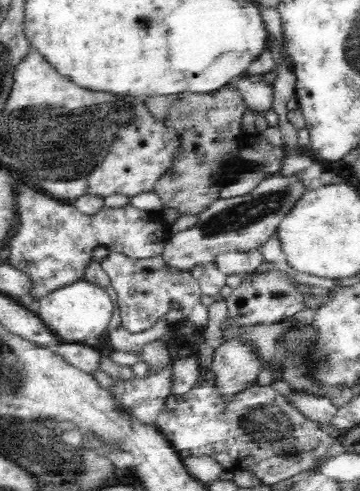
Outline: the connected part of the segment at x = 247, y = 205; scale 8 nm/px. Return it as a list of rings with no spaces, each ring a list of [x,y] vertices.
[[[265,174],[264,181],[252,193],[231,197],[230,199],[215,199],[208,206],[208,209],[199,213],[199,218],[195,225],[170,236],[161,254],[164,264],[167,267],[171,267],[173,271],[191,272],[196,265],[215,263],[217,256],[223,252],[248,252],[249,250],[260,249],[274,233],[277,233],[281,219],[296,205],[296,201],[308,189],[309,187],[304,186],[297,174],[294,174],[292,177],[283,177],[282,174]]]

